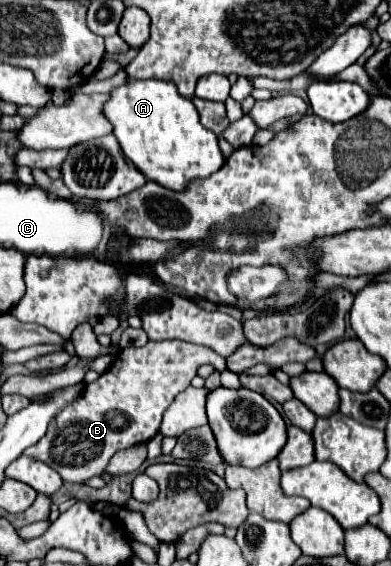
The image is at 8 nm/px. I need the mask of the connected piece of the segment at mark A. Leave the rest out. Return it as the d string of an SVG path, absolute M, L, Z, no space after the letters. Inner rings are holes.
M130 77L126 85L112 91L110 101L104 105L104 115L114 125L114 135L124 155L148 181L166 189L184 191L194 179L210 177L226 163L218 147L218 137L200 123L194 103L180 97L172 81L140 81Z

